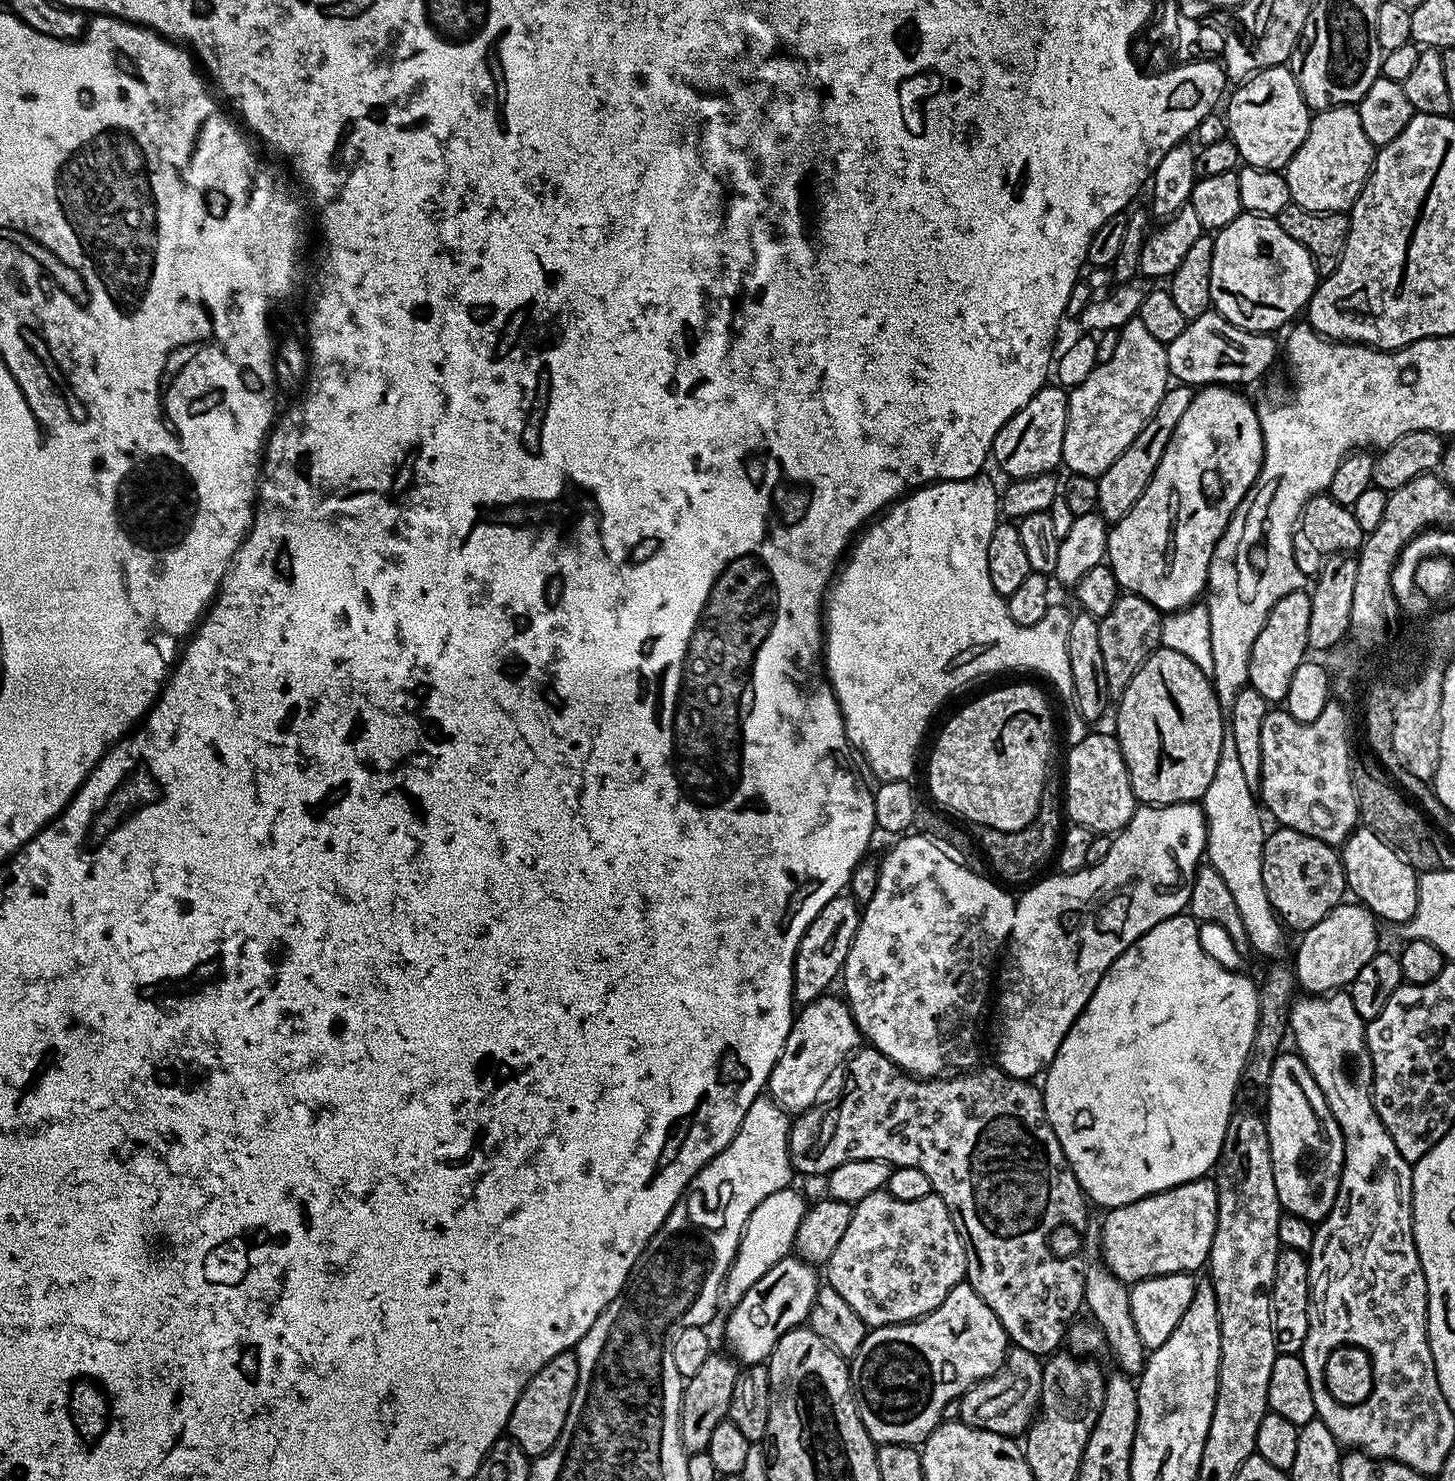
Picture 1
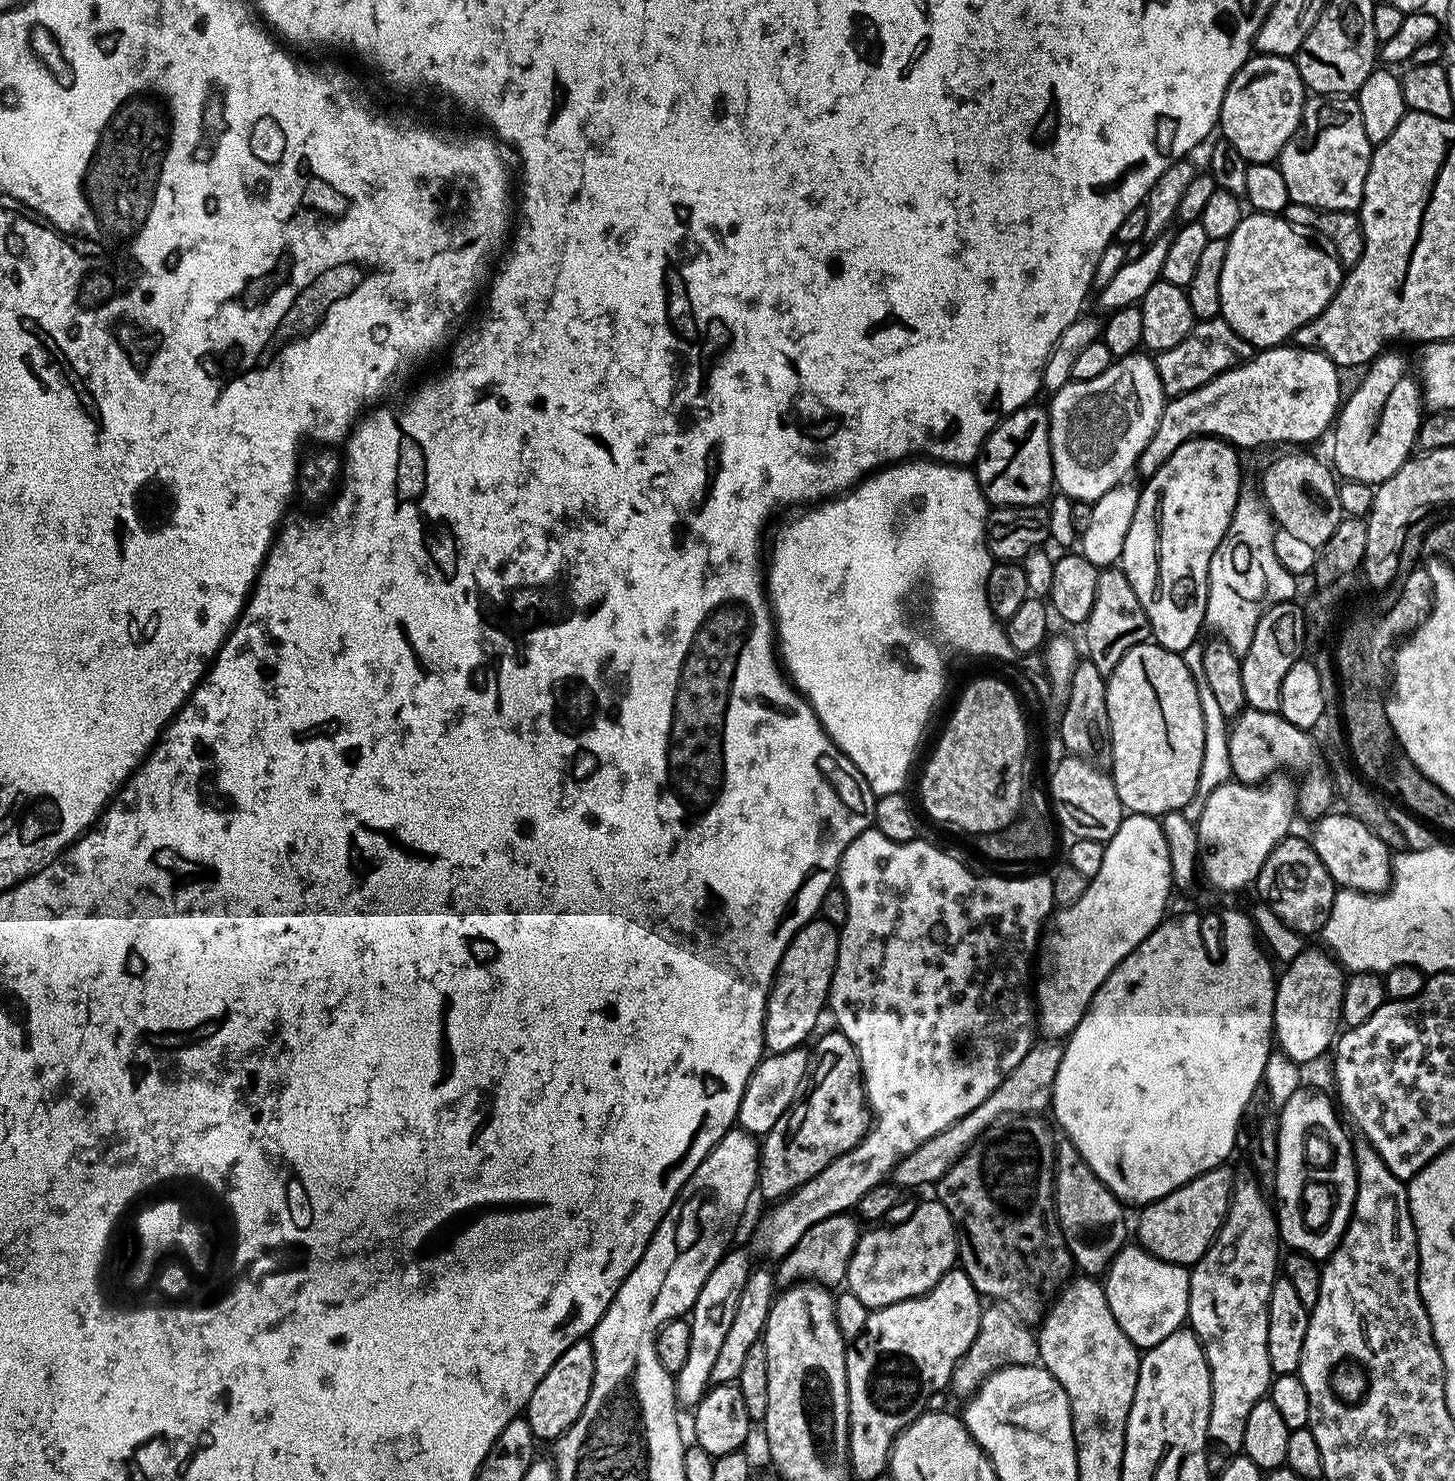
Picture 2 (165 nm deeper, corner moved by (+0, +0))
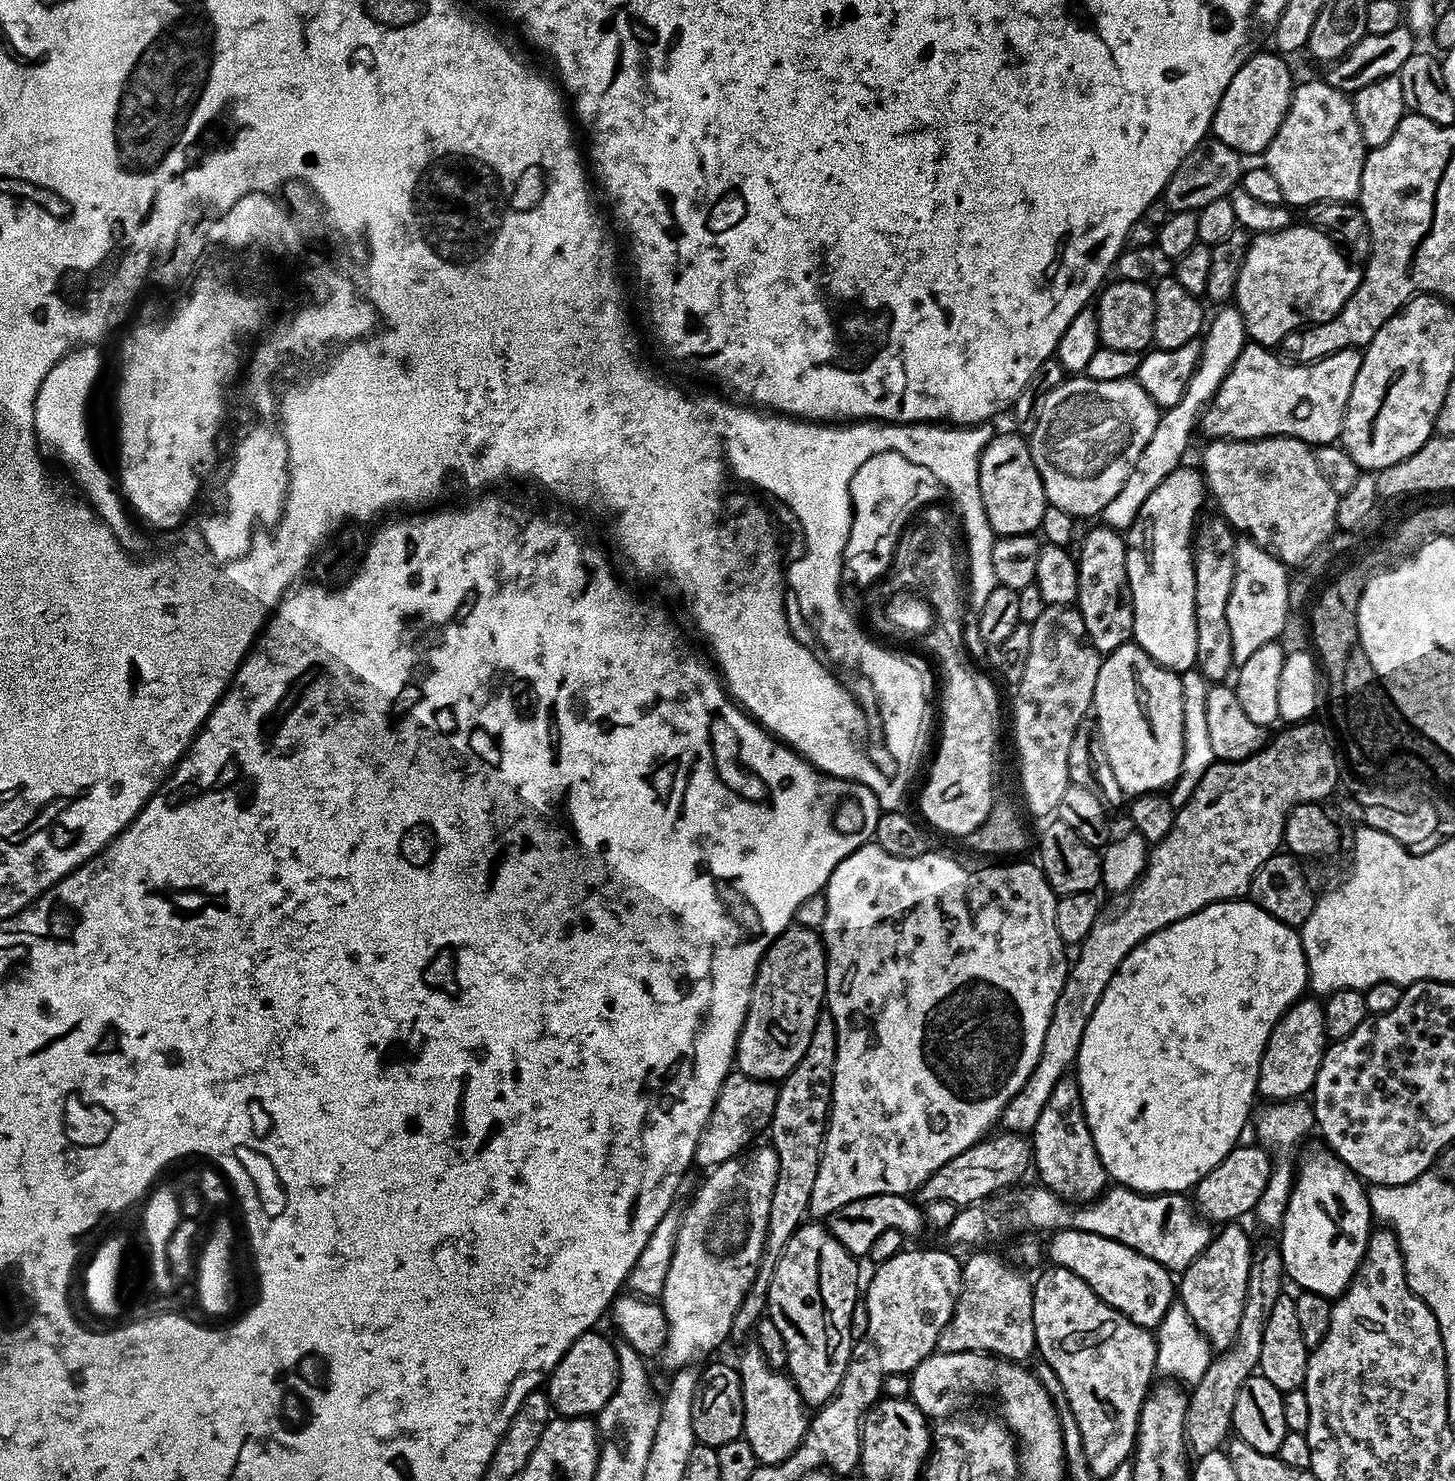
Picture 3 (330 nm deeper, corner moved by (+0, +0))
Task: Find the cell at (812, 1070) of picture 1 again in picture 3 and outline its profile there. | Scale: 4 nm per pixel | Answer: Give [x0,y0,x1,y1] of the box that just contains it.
[695,1070,777,1170]

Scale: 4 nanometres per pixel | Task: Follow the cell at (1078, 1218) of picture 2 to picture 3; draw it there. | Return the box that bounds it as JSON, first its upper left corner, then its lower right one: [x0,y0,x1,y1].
[1030,1075,1110,1204]

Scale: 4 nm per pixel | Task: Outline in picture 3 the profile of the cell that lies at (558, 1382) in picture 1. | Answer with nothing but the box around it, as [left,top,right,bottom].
[547,1330,620,1417]

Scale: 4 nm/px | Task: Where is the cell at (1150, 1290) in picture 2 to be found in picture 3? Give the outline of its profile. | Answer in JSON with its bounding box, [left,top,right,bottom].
[1046,1228,1174,1328]

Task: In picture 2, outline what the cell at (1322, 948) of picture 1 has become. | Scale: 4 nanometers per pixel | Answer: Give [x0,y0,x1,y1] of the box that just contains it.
[1272,946,1346,1066]

